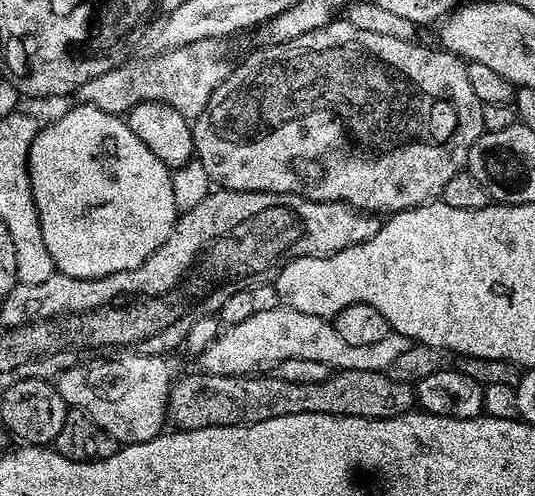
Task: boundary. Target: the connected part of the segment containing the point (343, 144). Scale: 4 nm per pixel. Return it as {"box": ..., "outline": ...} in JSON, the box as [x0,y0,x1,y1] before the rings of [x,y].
{"box":[191,18,484,214],"outline":[[[347,18],[333,19],[326,25],[318,29],[312,29],[301,37],[286,41],[283,44],[269,43],[269,48],[260,48],[257,52],[252,52],[240,65],[233,67],[229,71],[228,77],[223,80],[210,94],[210,102],[202,110],[202,114],[196,117],[191,125],[192,129],[192,146],[194,149],[195,159],[200,160],[206,168],[206,174],[209,175],[211,183],[218,186],[221,184],[224,188],[229,188],[229,193],[243,194],[246,192],[289,192],[295,196],[305,196],[308,200],[338,200],[342,204],[348,204],[352,208],[359,208],[361,212],[369,214],[391,214],[394,212],[404,212],[407,208],[416,208],[420,204],[427,204],[435,201],[442,194],[446,182],[454,178],[454,174],[461,171],[467,165],[468,155],[474,146],[474,142],[484,132],[484,123],[482,122],[482,110],[484,105],[481,104],[478,94],[474,94],[473,88],[470,87],[470,78],[468,77],[468,64],[461,57],[455,56],[453,52],[446,52],[439,46],[427,48],[426,45],[420,44],[416,40],[403,40],[402,38],[390,38],[390,34],[374,34],[371,30],[360,30],[354,26]]]}

